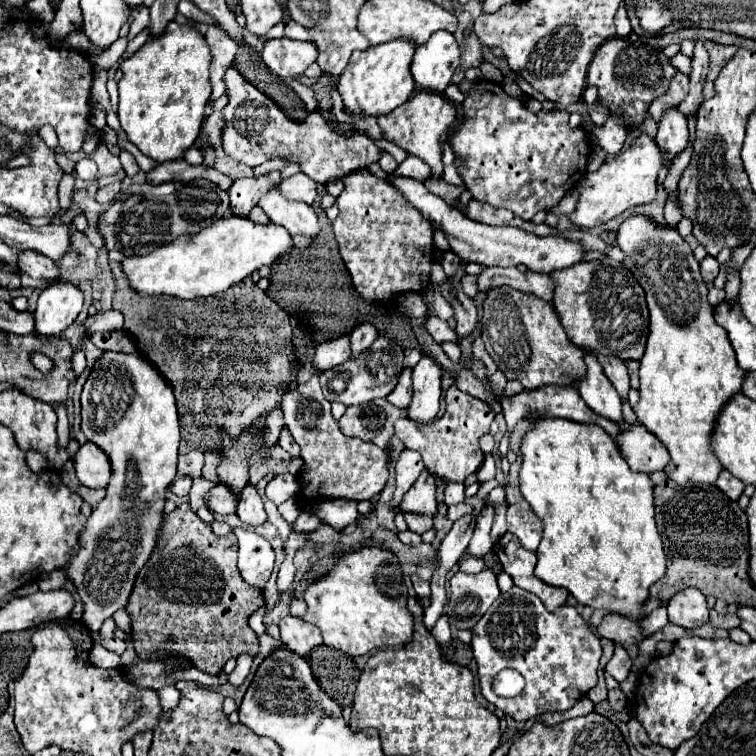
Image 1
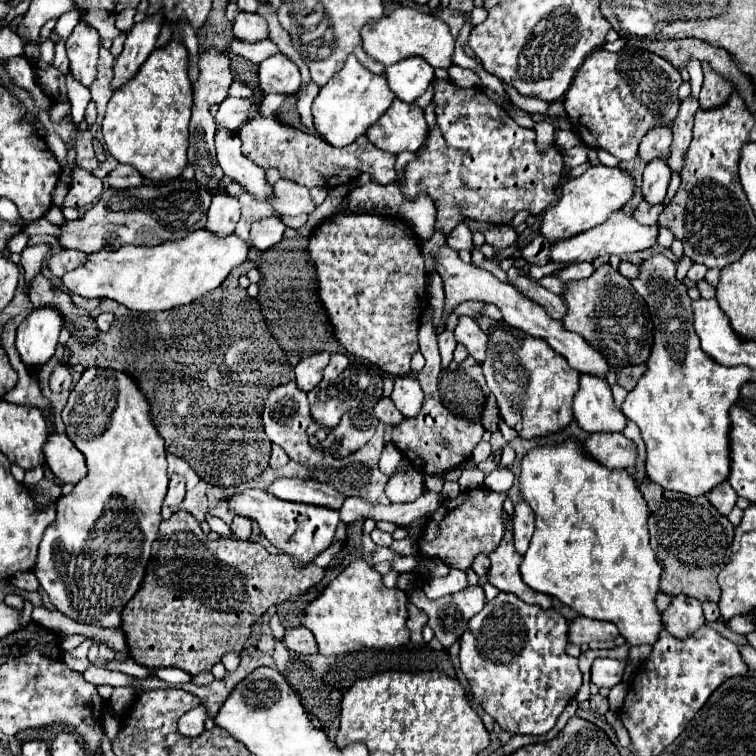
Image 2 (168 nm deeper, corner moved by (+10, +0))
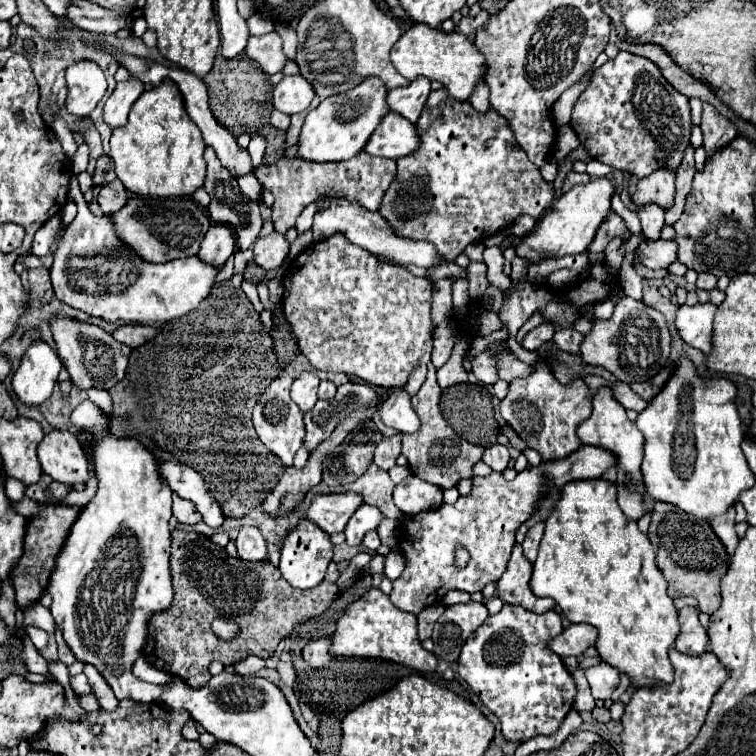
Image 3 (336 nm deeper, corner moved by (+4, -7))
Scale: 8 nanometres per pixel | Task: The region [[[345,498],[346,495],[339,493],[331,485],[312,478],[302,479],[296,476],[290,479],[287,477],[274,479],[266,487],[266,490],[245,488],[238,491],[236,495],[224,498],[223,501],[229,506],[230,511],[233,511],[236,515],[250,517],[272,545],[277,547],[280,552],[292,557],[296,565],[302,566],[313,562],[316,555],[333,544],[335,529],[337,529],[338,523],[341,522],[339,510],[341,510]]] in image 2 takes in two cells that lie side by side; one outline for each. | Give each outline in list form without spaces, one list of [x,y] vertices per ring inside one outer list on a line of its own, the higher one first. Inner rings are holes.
[[[297,476],[290,479],[287,477],[274,479],[266,487],[266,491],[284,501],[329,507],[330,510],[341,510],[346,498],[346,495],[339,493],[331,485]]]
[[[245,488],[238,491],[236,495],[224,498],[223,501],[236,515],[250,517],[252,522],[261,529],[267,540],[280,552],[292,557],[298,566],[313,562],[316,555],[333,544],[335,529],[341,522],[339,510],[310,506],[307,503],[284,501],[259,488]]]

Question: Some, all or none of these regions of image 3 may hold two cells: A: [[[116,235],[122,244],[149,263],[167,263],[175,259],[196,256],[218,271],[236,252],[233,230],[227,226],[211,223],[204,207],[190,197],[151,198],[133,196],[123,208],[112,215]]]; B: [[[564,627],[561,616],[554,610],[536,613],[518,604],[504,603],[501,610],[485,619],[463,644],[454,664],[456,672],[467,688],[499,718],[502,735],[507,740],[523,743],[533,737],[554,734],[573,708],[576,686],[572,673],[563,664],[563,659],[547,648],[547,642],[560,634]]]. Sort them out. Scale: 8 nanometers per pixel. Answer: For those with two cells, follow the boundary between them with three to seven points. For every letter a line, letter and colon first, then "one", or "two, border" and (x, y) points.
A: two, border (212, 223), (202, 237), (196, 252), (197, 254)
B: one

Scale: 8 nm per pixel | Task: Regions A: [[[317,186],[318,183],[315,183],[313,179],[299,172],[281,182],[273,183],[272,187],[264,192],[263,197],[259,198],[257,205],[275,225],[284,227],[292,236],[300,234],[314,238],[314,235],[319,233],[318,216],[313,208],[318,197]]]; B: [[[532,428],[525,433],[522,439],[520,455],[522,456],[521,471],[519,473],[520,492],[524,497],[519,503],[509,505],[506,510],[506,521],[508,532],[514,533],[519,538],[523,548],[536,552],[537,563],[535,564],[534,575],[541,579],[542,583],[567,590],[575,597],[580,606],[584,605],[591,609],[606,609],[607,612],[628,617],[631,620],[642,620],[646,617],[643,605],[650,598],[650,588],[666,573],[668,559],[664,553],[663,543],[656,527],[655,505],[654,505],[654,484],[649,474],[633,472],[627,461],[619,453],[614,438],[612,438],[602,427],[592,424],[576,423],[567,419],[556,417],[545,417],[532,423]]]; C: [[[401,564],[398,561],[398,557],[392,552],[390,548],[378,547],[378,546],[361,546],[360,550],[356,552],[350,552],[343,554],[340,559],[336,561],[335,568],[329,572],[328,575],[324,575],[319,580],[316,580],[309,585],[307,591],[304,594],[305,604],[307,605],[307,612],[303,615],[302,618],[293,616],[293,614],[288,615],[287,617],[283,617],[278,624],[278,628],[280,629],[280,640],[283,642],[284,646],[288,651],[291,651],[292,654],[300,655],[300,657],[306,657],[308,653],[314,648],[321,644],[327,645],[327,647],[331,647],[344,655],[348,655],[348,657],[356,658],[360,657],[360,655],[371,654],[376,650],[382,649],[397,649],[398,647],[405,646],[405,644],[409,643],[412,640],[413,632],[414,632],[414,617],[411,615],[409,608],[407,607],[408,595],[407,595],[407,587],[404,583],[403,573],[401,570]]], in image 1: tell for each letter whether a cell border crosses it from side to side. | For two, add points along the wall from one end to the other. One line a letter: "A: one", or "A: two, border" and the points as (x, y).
A: two, border (277, 182), (279, 191), (285, 197), (312, 206)
B: two, border (525, 498), (543, 527), (536, 551)
C: two, border (302, 618), (312, 622), (320, 630), (323, 643)

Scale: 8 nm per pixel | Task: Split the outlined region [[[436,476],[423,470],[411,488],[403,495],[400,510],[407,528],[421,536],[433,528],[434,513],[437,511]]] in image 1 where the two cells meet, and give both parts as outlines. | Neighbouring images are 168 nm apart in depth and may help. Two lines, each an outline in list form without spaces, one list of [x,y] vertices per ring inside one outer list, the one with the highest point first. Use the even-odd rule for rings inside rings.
[[[423,470],[411,488],[403,495],[401,511],[420,515],[434,515],[437,511],[436,476]]]
[[[408,511],[401,512],[403,518],[405,518],[405,524],[407,524],[408,530],[413,531],[413,533],[417,533],[417,535],[421,536],[433,528],[434,515],[420,515]]]

